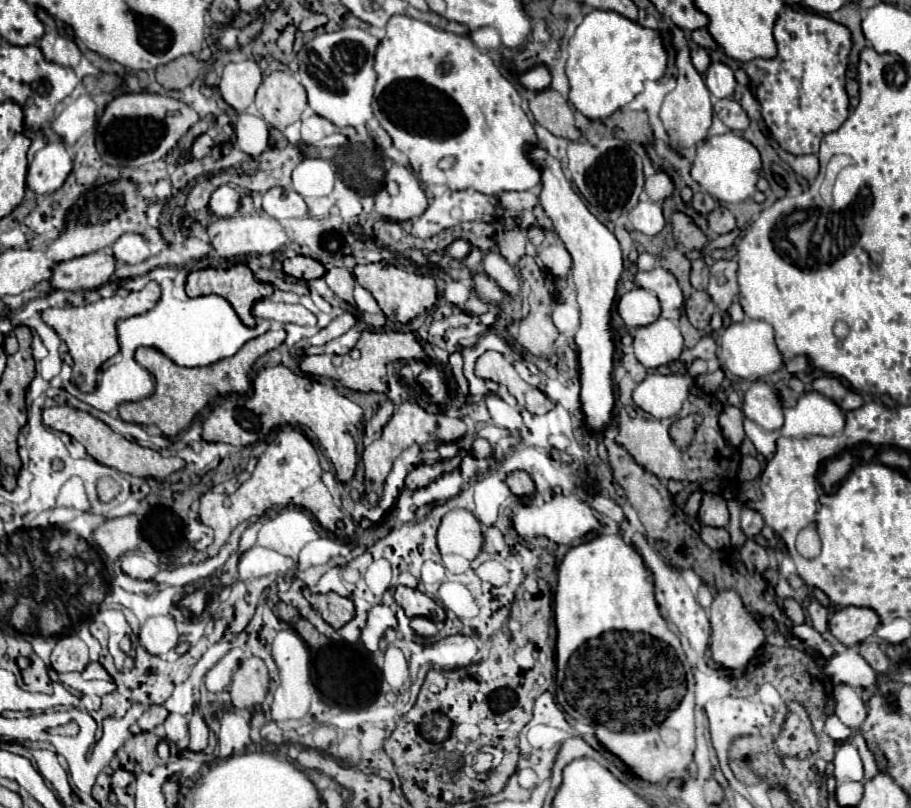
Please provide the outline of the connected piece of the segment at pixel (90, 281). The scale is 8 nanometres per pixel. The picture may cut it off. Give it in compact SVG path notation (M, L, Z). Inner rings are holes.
M103 251L63 261L53 271L51 287L63 291L97 289L109 281L109 277L115 273L115 265L115 257Z

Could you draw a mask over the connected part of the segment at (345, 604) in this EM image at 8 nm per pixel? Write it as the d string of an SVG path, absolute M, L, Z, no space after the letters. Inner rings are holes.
M337 593L317 595L315 609L333 629L341 629L345 623L349 623L355 617L355 605L349 599L339 597Z

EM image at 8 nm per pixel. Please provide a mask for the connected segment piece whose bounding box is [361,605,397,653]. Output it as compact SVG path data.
M377 605L370 609L367 618L367 625L361 631L361 641L363 645L375 653L379 647L379 639L389 627L397 627L395 613L387 605Z

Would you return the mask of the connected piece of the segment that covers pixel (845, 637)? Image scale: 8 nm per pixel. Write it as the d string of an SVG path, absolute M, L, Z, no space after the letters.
M845 607L839 609L831 621L829 631L847 647L855 647L879 627L881 617L877 611L867 607Z

